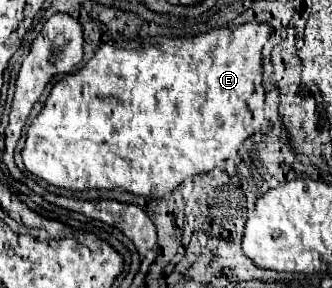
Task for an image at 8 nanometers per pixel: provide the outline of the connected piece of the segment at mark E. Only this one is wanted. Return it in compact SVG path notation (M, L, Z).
M245 23L237 29L213 29L195 37L153 37L149 41L141 41L135 47L121 47L113 43L105 43L97 49L97 53L79 69L69 73L63 81L59 81L51 95L45 101L43 111L33 119L33 123L27 129L27 141L21 151L23 165L29 173L43 179L49 185L63 187L69 191L85 191L85 189L125 189L133 195L147 197L147 199L159 199L167 193L171 193L175 187L179 187L187 177L211 171L217 167L219 161L229 159L233 153L239 151L243 141L251 135L255 135L261 127L263 117L263 99L265 91L261 85L261 49L267 43L271 35L271 27L267 23Z

